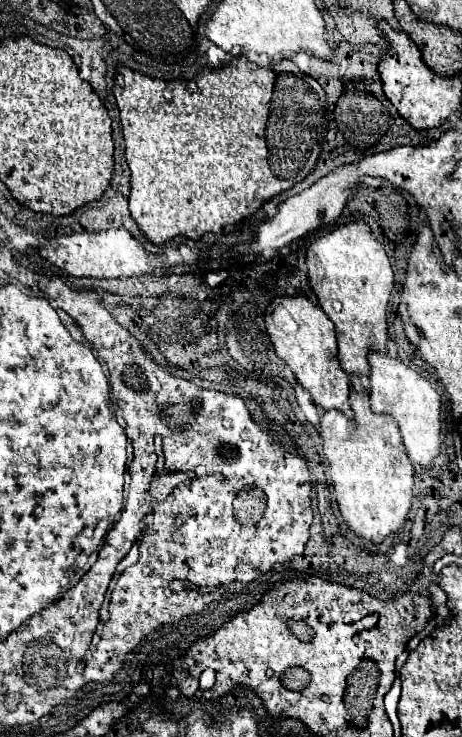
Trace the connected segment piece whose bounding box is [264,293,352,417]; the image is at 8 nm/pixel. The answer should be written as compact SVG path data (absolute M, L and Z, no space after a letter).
M284 293L272 297L272 309L264 313L264 323L276 355L290 365L298 383L310 391L312 401L322 409L340 409L348 417L352 417L352 409L348 403L350 377L338 363L336 331L328 315L324 315L324 311L306 295Z

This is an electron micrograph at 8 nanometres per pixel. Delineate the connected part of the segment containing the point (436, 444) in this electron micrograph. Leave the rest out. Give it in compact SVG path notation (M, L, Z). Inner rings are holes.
M372 351L370 363L370 407L378 413L390 413L398 421L406 453L412 463L430 469L434 457L440 451L440 395L428 379L418 371L404 365L400 359L392 359L388 353Z

